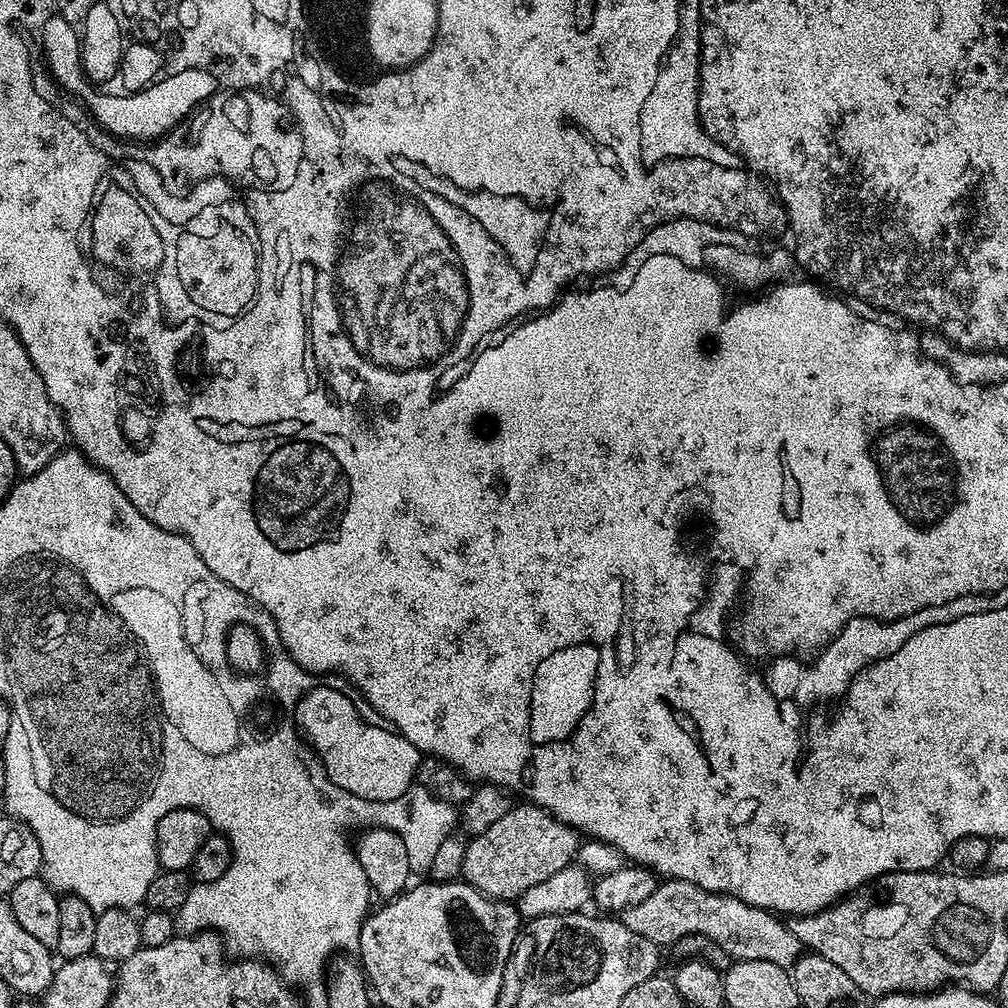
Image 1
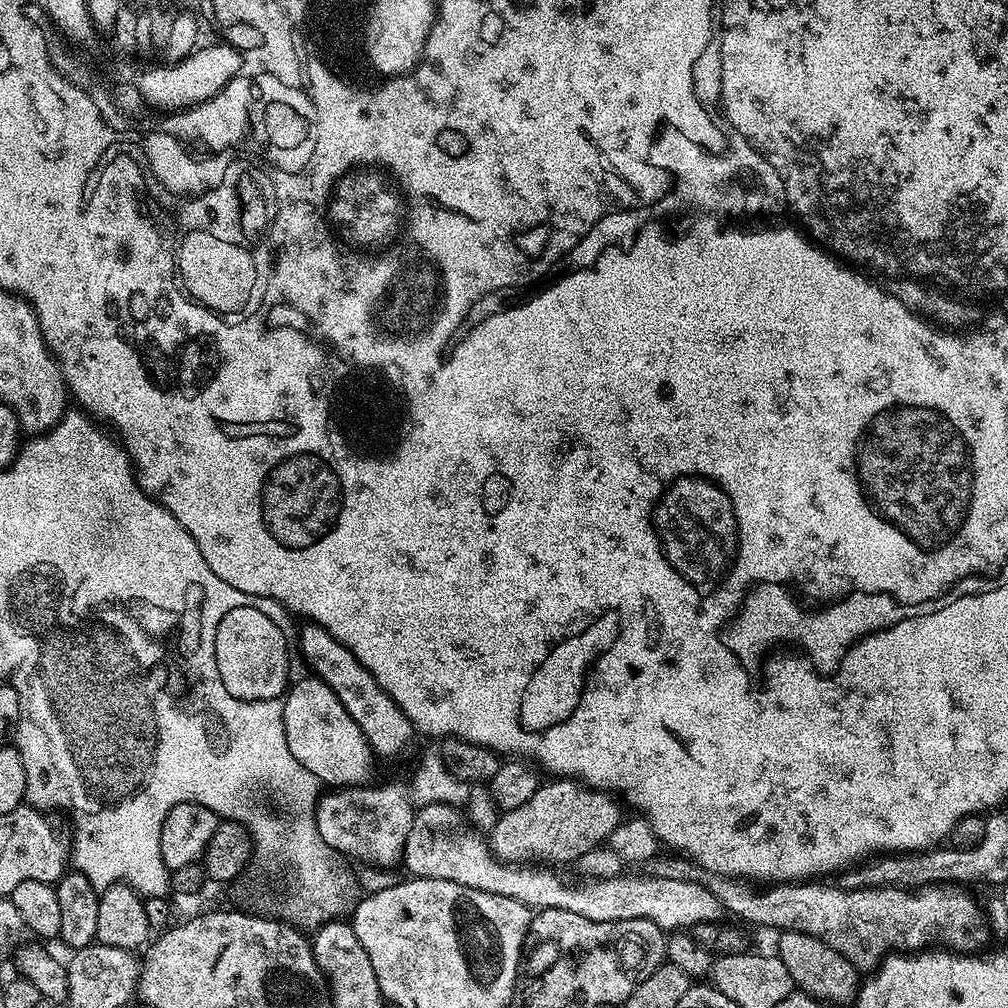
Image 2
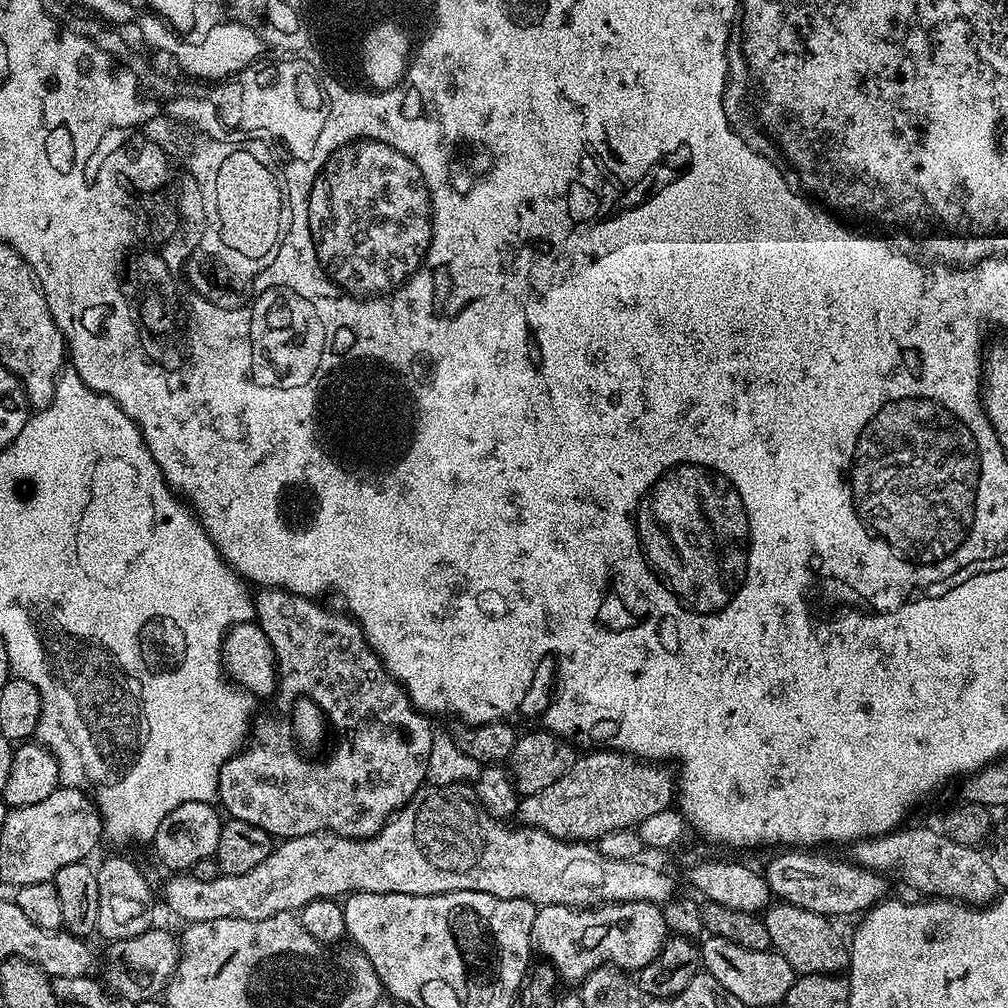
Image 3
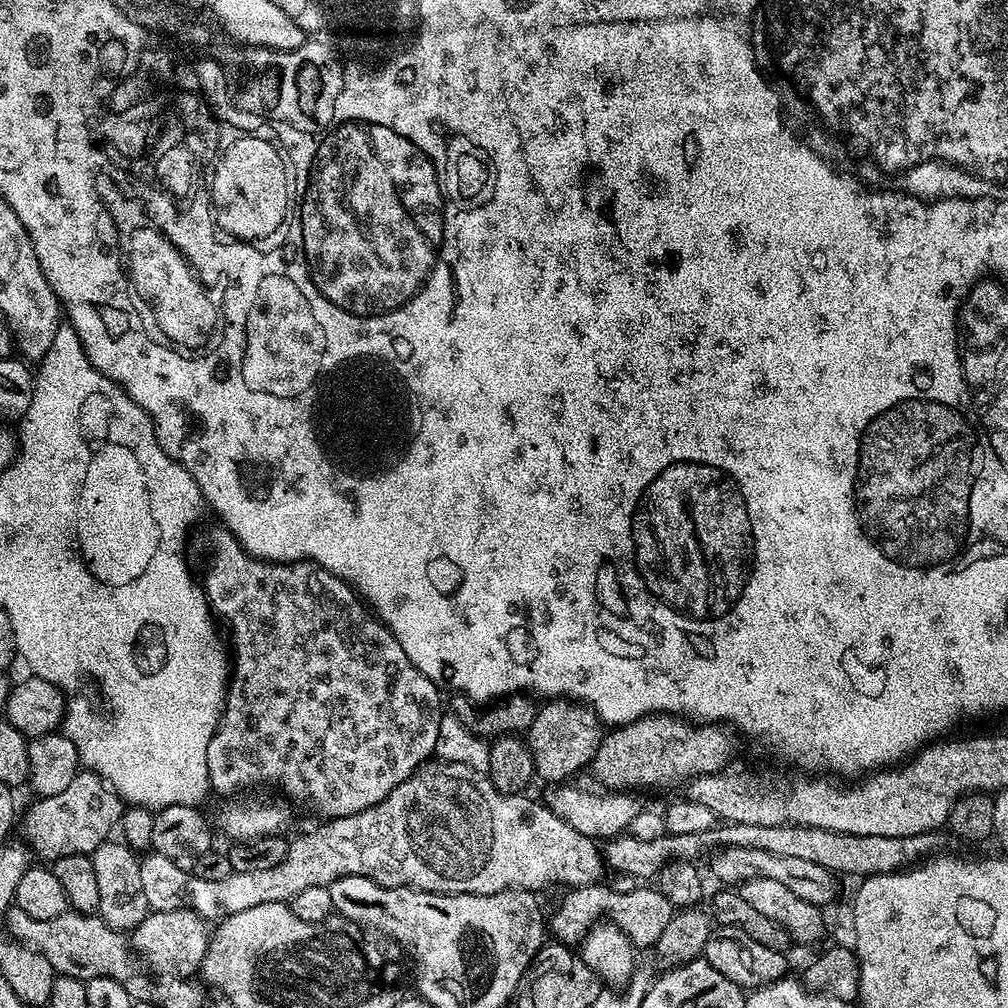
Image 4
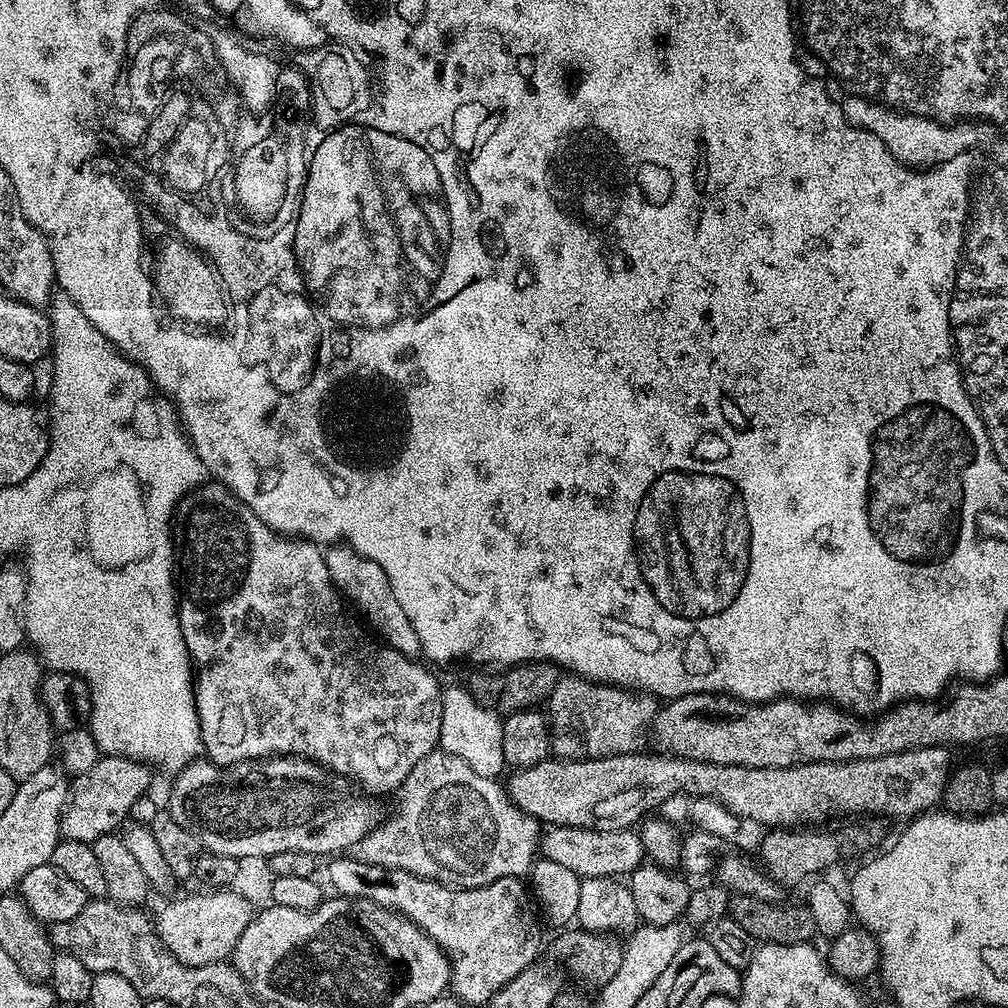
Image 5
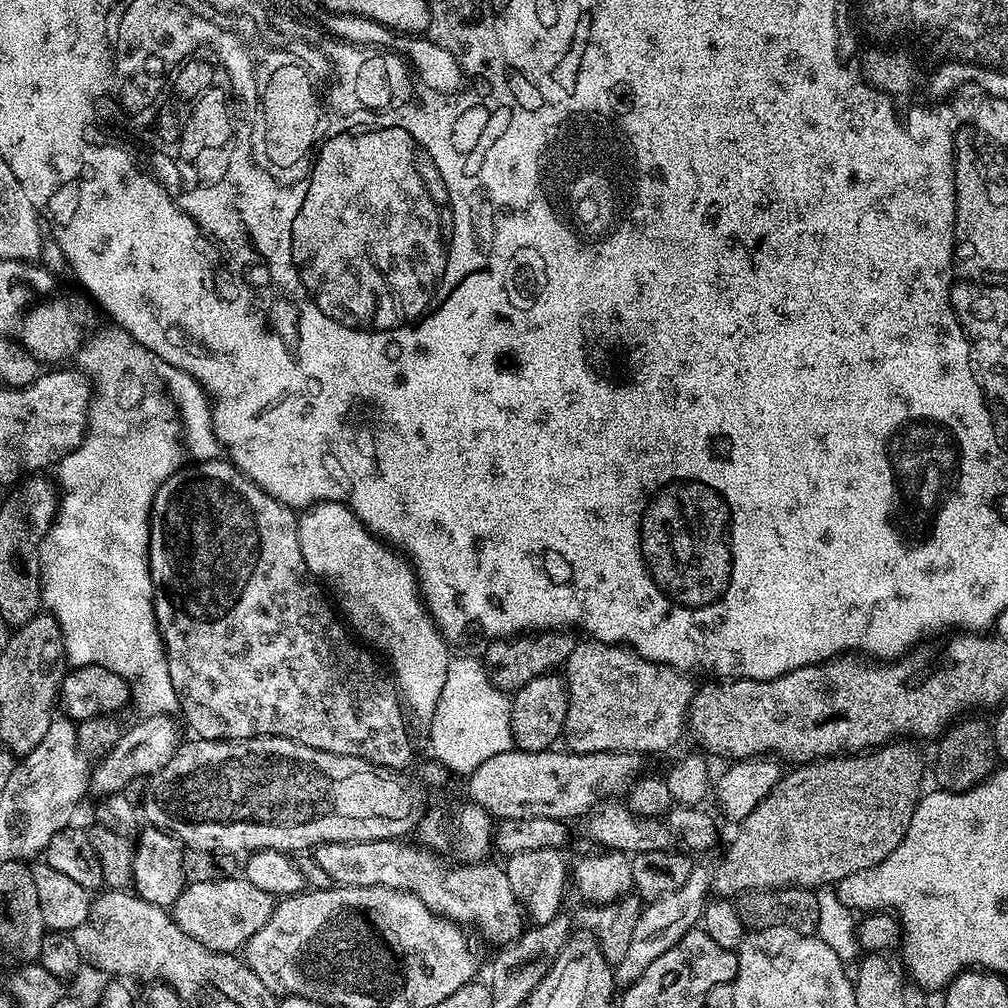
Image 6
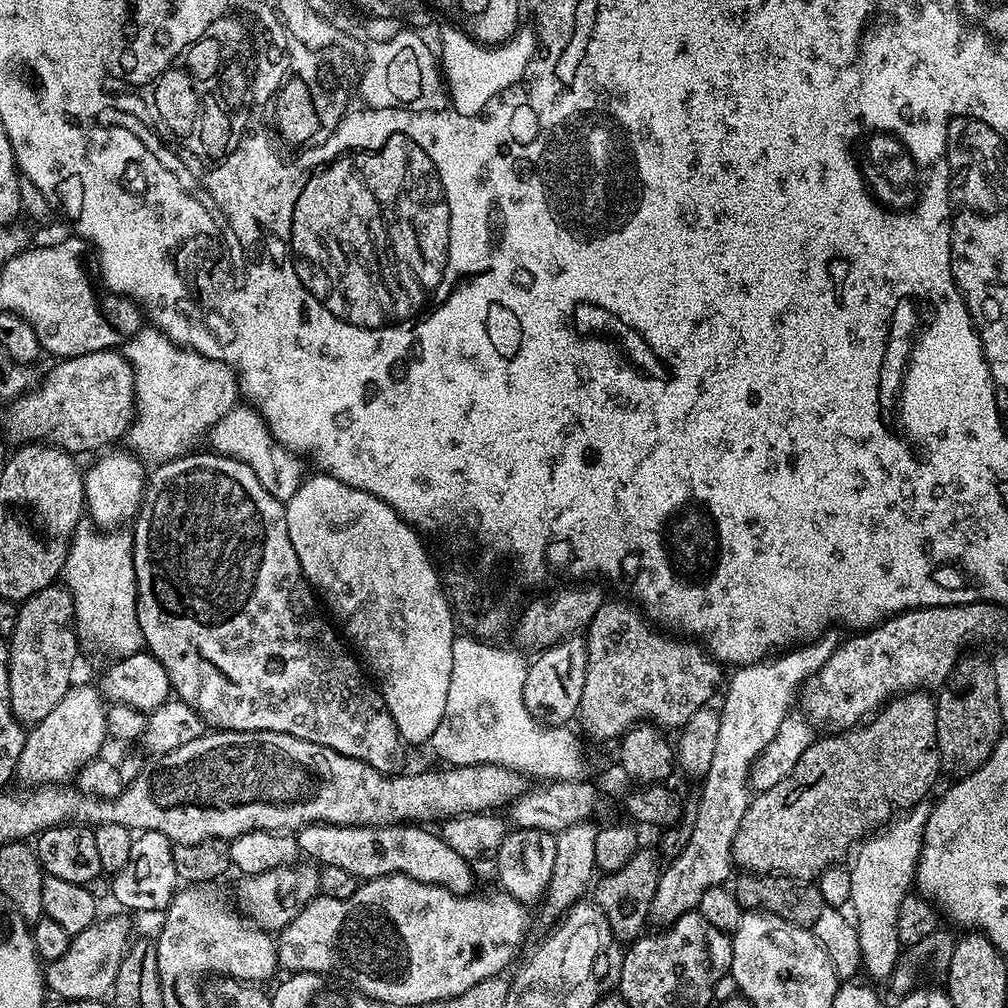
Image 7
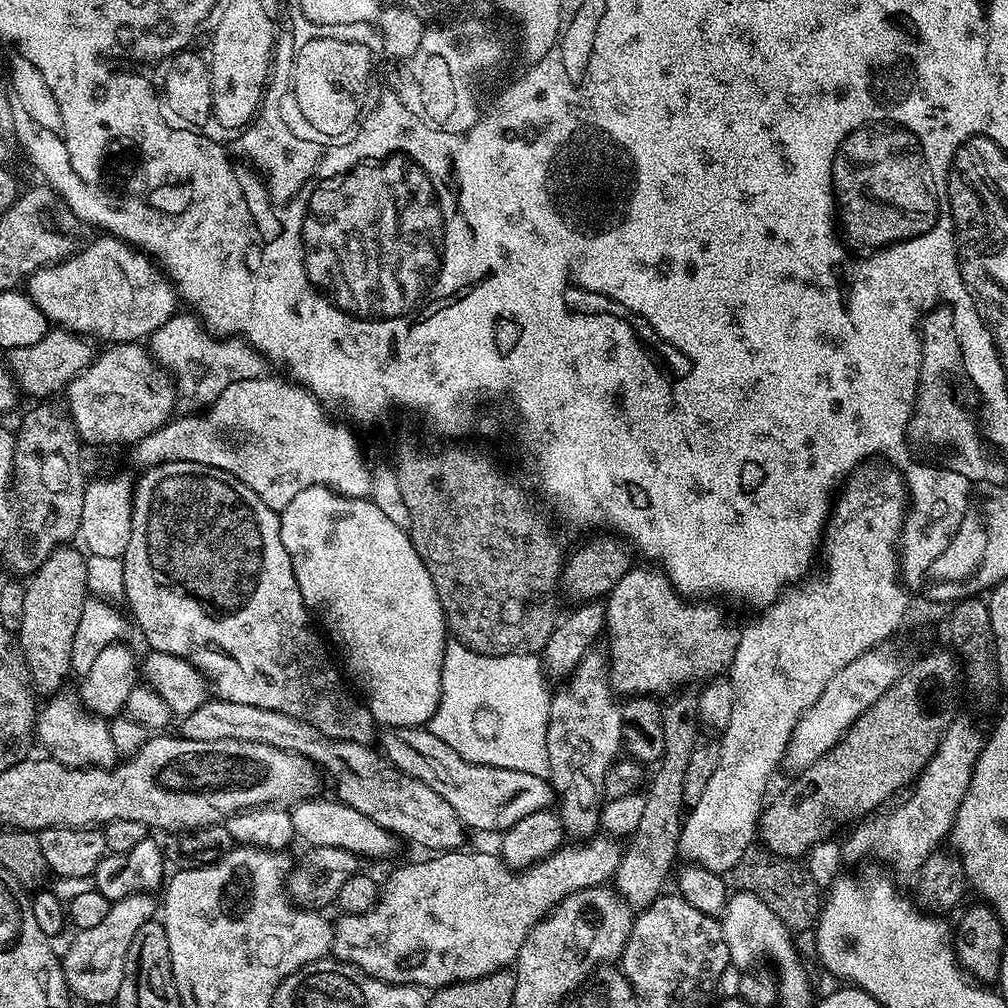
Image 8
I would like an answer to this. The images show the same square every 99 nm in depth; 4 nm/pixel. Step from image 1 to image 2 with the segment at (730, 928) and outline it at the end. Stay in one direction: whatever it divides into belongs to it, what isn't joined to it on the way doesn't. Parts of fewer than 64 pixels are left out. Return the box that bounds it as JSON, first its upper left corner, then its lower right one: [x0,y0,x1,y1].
[402,804,725,930]

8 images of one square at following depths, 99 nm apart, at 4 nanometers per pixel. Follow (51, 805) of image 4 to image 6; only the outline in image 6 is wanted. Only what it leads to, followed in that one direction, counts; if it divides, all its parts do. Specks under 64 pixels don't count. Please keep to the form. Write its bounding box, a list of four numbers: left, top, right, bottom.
[91,714,182,798]

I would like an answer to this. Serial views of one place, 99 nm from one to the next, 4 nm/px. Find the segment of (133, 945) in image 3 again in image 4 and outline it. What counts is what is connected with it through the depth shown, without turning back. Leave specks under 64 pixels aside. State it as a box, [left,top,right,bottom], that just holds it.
[134,908,210,978]

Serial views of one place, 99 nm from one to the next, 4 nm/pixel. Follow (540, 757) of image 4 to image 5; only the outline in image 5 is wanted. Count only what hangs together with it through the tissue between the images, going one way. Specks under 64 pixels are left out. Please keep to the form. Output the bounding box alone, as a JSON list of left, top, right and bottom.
[546,674,658,760]

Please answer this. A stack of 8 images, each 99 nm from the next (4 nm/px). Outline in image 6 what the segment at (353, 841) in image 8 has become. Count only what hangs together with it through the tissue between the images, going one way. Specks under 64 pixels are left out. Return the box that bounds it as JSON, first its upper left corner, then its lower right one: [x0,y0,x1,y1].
[314,839,526,946]

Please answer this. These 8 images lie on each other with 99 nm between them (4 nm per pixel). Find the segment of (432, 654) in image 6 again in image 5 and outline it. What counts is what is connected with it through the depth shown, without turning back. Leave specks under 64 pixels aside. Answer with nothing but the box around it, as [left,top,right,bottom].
[324,546,421,658]

